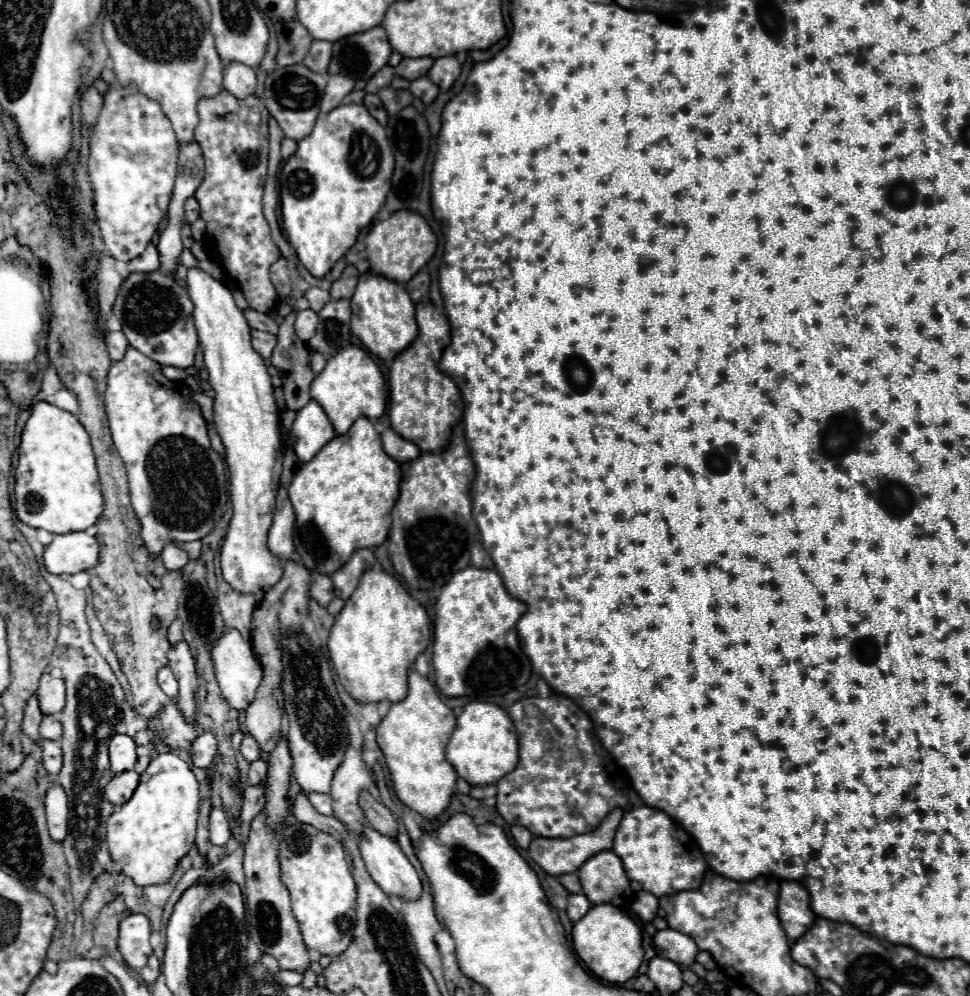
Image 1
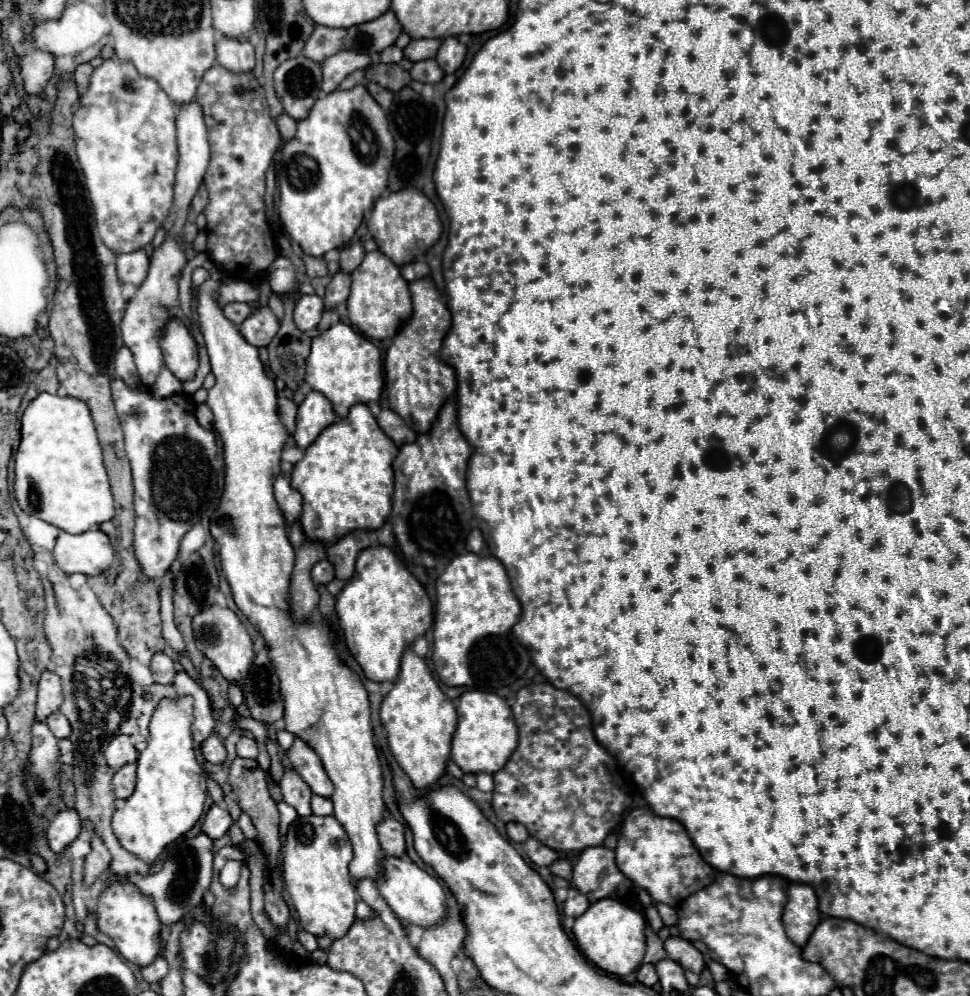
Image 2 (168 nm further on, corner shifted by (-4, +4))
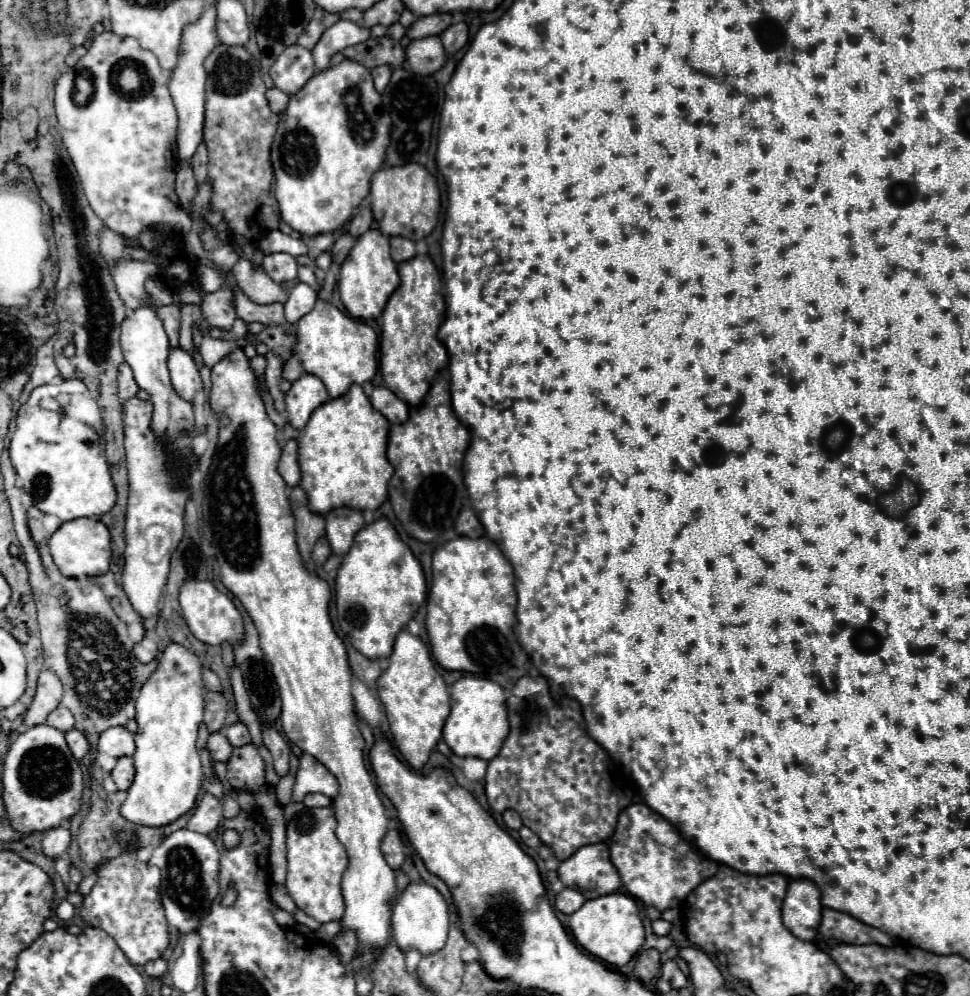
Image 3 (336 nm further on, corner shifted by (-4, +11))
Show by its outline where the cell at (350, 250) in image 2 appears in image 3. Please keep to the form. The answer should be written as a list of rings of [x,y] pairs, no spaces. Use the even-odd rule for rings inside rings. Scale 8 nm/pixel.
[[[364,207],[348,223],[348,233],[352,235],[352,239],[358,239],[362,233],[366,233],[370,229],[370,225],[372,225],[372,211],[370,211],[370,207]]]

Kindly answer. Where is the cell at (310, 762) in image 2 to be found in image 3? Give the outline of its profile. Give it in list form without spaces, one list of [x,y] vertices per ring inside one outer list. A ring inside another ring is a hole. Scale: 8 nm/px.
[[[308,753],[300,755],[292,801],[302,802],[306,793],[322,793],[322,795],[328,795],[334,799],[336,791],[338,791],[336,777],[322,763],[318,763],[312,755],[308,755]]]

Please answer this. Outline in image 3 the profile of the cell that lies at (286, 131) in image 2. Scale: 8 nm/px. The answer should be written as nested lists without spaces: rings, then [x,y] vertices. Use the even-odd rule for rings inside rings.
[[[276,87],[270,89],[270,91],[266,91],[266,97],[268,97],[270,109],[272,109],[274,113],[282,113],[282,111],[288,107],[288,101],[290,101],[290,97],[284,95],[284,91],[276,91]]]

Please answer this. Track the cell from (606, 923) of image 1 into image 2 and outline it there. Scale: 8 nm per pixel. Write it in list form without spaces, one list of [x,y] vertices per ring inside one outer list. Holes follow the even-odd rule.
[[[604,898],[590,904],[590,908],[580,918],[576,918],[572,932],[582,954],[604,972],[626,976],[642,964],[646,952],[644,916],[612,898]]]

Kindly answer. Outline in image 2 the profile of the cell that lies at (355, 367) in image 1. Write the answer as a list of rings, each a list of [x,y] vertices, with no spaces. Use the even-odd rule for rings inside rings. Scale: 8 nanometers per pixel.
[[[334,324],[320,334],[312,334],[312,350],[306,362],[306,384],[322,392],[334,406],[334,412],[344,418],[356,402],[378,402],[382,394],[382,356],[380,350],[348,324]]]

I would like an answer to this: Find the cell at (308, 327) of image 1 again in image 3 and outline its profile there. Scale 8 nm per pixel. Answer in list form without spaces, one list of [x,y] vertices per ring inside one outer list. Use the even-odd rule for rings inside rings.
[[[298,283],[294,289],[290,289],[288,301],[284,303],[286,321],[288,323],[298,323],[304,315],[308,315],[314,309],[316,301],[318,301],[318,293],[310,285]]]

